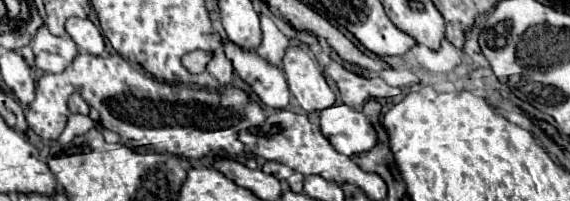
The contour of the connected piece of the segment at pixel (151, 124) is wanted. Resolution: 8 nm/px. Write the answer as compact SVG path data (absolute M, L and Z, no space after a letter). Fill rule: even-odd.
M79 53L63 73L45 73L37 81L35 99L27 111L27 125L41 139L53 141L61 135L67 123L67 99L71 93L89 93L91 107L99 111L103 127L115 131L123 145L131 149L151 145L155 151L189 159L203 159L207 155L243 157L245 147L237 139L239 131L267 119L261 105L241 89L229 87L219 93L191 85L177 87L139 73L117 53L107 57Z

